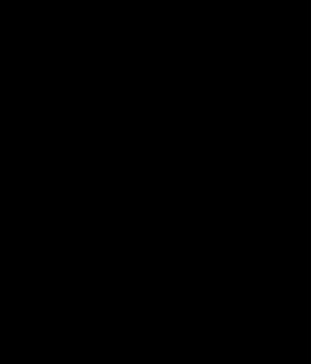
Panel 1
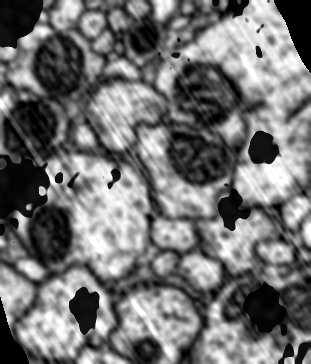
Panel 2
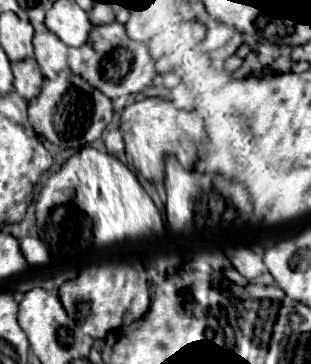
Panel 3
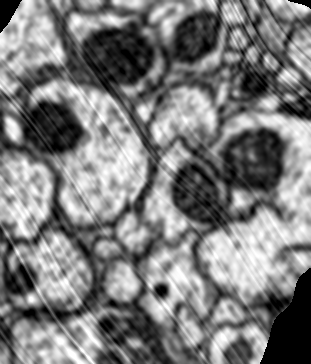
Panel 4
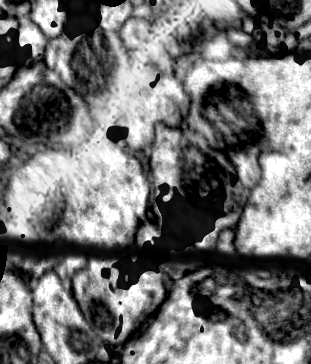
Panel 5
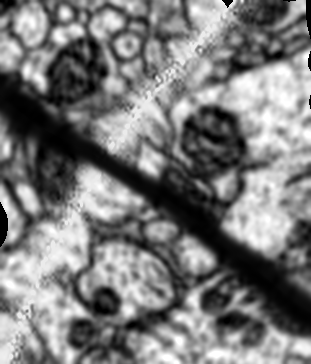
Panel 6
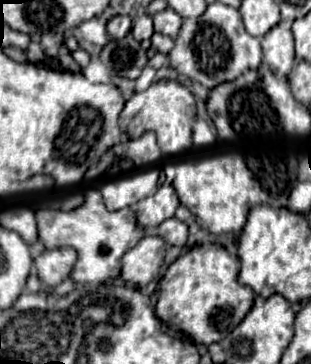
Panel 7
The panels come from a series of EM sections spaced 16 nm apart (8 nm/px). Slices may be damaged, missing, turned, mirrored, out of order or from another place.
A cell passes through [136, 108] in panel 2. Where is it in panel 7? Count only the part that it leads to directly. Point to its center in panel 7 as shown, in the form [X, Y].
[165, 107]

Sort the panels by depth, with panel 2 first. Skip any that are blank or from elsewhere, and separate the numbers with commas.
2, 6, 5, 4, 7, 3

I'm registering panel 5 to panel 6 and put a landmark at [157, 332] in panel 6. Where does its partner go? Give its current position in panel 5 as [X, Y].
[150, 335]

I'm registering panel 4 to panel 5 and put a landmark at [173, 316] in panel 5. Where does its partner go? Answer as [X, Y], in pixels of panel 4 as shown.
[70, 332]

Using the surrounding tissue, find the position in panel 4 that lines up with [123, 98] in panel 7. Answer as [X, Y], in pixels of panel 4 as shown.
[227, 118]

